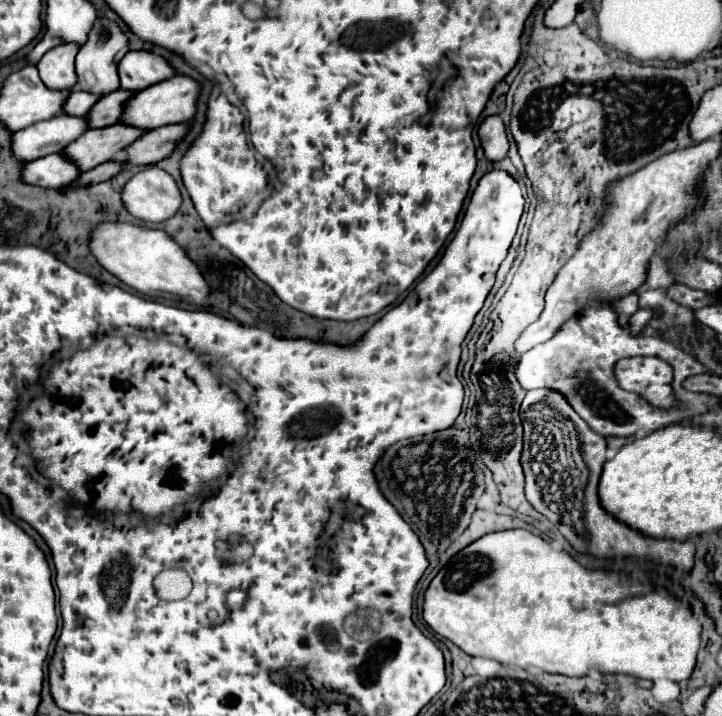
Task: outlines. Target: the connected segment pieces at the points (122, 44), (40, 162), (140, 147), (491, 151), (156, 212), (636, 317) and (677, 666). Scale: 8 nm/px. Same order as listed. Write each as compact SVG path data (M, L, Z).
M97 18L87 44L79 50L77 58L75 58L75 70L77 70L77 78L79 78L79 88L91 94L111 94L115 90L119 90L119 78L117 78L117 64L119 60L127 54L127 38L121 32L121 28L107 20L107 18Z
M49 154L23 166L21 182L41 188L65 188L77 180L77 176L79 170L71 168L71 164L67 164L61 154Z
M181 124L149 130L125 148L127 154L125 164L139 164L139 166L155 164L163 160L183 136L185 136L185 126Z
M487 116L481 122L477 134L479 134L481 146L485 150L485 156L491 162L505 158L505 154L509 150L509 140L507 140L507 132L505 132L505 124L503 124L501 116Z
M151 166L131 176L121 192L123 206L129 214L145 222L163 222L171 218L181 204L175 180L161 168Z
M637 310L637 312L631 316L629 324L627 324L627 332L629 332L631 336L639 336L641 330L649 324L649 320L651 320L653 316L655 316L653 310Z
M527 530L493 532L493 534L487 534L479 540L475 540L473 544L469 544L461 552L457 552L457 556L451 558L447 562L447 566L439 570L439 574L431 580L429 588L425 590L423 620L429 624L429 628L433 632L437 632L439 636L451 640L455 646L459 646L469 656L483 656L483 658L497 660L501 664L519 666L523 670L525 668L539 668L543 672L565 674L565 676L587 676L589 668L597 668L605 674L637 674L645 680L667 678L667 680L673 680L673 682L681 682L681 680L691 678L693 668L695 668L695 656L697 656L699 642L701 642L699 640L699 632L701 632L699 620L691 614L691 610L683 602L675 600L669 592L655 590L649 584L643 586L641 582L637 582L637 580L633 580L625 574L615 574L615 572L605 572L605 570L589 570L589 568L581 566L571 554L561 552L561 550L553 550L549 546L549 542L545 542L541 536L535 536Z

